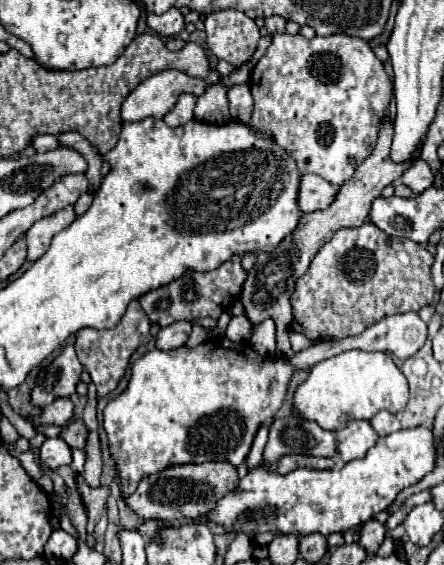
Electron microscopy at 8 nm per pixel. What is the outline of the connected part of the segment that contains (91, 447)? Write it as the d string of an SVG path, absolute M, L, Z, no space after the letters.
M91 430L87 434L87 444L85 444L83 450L85 450L85 456L87 456L83 478L91 488L97 488L99 486L99 474L101 474L101 450L99 450L97 430Z

